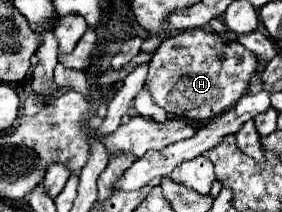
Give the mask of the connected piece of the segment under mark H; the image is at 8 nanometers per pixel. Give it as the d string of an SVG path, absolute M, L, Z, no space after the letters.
M196 28L162 42L150 62L146 88L152 92L154 102L168 114L204 122L232 108L240 96L248 92L252 76L262 70L264 66L258 58L240 42Z

